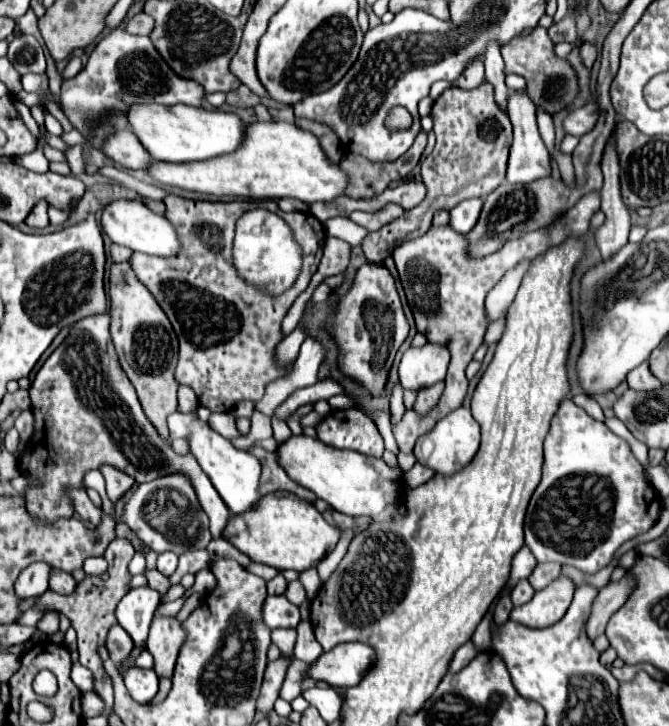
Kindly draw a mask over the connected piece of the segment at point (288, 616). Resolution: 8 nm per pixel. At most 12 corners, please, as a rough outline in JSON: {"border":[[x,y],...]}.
{"border":[[285,595],[267,597],[263,621],[269,629],[297,627],[299,607]]}

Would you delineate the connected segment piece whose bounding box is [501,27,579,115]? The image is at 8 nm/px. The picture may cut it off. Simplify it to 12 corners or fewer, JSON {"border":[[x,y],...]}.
{"border":[[545,27],[501,49],[505,74],[555,115],[573,105],[577,73]]}

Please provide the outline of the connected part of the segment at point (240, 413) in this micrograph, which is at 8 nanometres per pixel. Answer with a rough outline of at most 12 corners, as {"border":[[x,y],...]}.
{"border":[[239,401],[231,409],[235,417],[251,417],[255,401]]}

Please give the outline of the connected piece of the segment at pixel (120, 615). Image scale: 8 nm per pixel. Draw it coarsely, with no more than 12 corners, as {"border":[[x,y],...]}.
{"border":[[131,589],[115,609],[117,623],[137,645],[147,641],[155,589]]}

